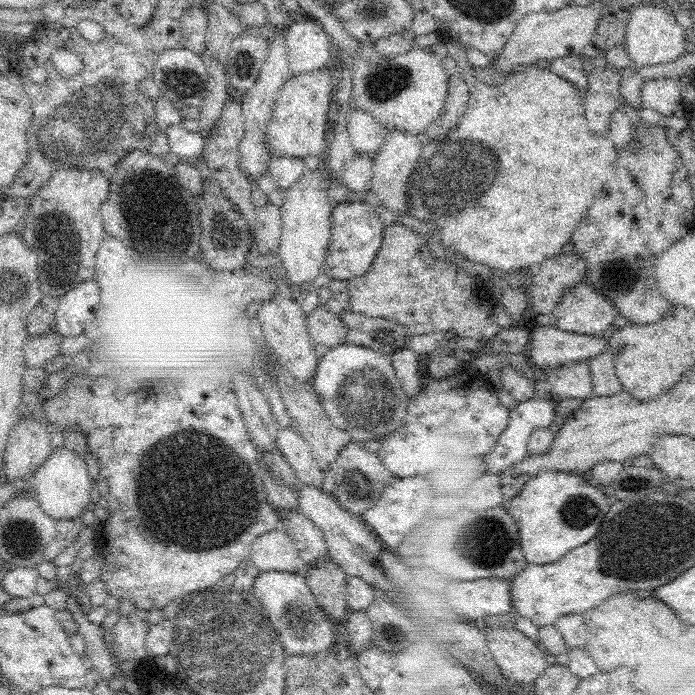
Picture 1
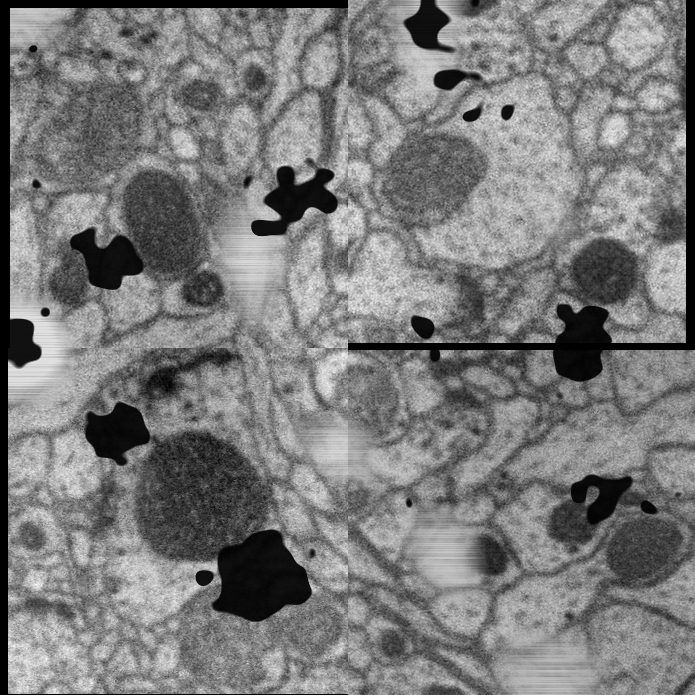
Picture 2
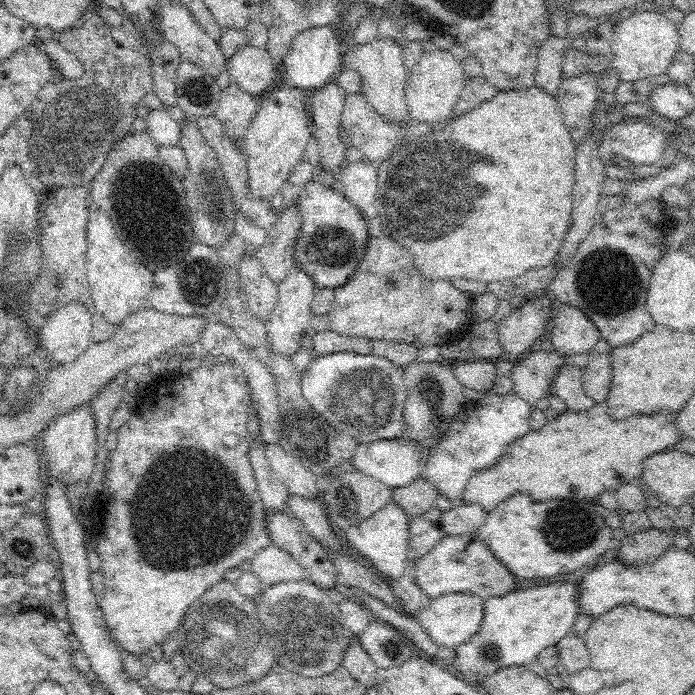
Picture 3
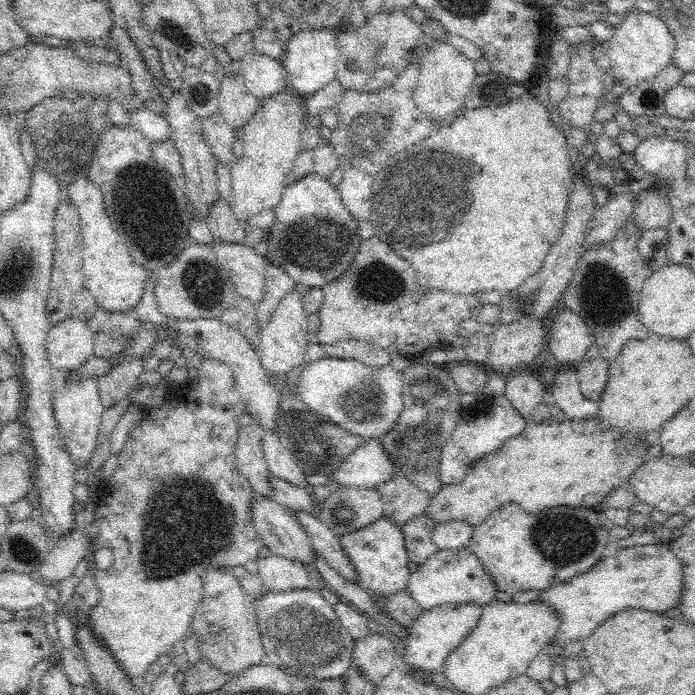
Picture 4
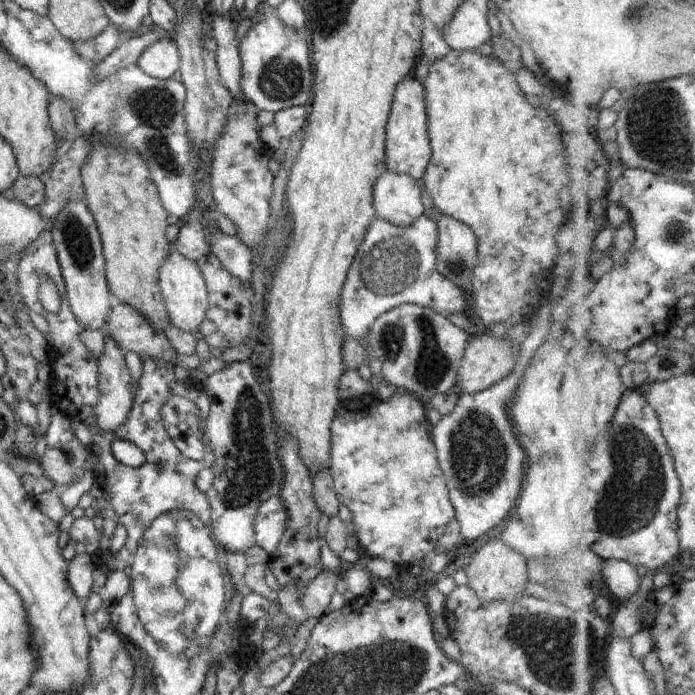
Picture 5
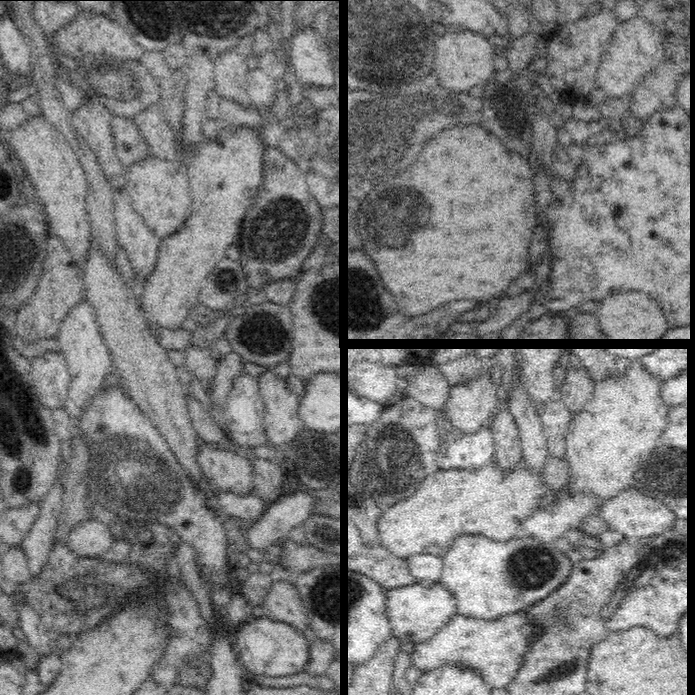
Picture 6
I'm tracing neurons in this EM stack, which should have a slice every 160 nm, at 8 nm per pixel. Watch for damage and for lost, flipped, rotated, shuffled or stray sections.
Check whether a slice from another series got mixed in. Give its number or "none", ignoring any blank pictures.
5

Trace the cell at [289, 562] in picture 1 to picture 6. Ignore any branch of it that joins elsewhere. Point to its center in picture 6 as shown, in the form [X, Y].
[282, 603]

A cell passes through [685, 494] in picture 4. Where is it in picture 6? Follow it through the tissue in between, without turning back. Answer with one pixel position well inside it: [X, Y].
[630, 513]

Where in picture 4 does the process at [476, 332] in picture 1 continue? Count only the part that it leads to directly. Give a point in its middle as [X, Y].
[377, 300]

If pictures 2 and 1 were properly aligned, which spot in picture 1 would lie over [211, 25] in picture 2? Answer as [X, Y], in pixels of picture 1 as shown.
[202, 17]

